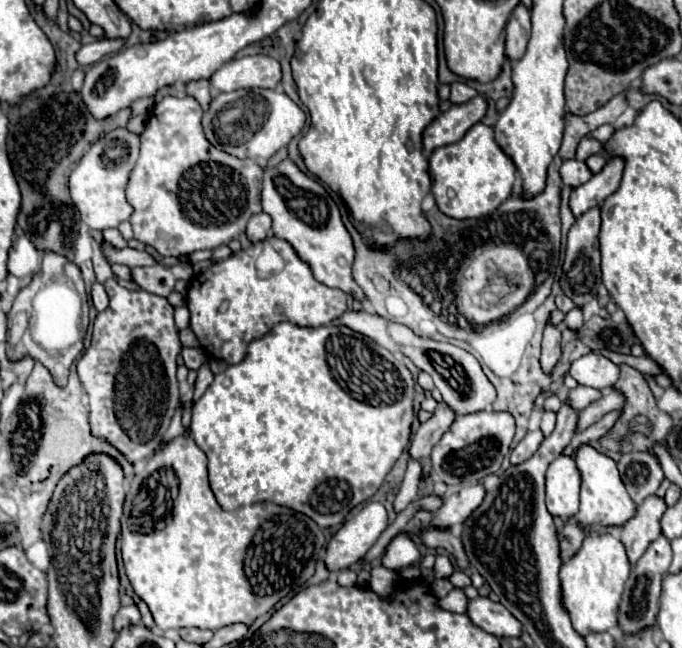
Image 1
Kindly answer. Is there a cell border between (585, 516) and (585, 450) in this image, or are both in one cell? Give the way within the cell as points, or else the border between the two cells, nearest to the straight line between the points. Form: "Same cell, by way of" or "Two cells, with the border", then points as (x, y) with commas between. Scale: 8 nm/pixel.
Same cell, by way of (591, 513), (596, 497)

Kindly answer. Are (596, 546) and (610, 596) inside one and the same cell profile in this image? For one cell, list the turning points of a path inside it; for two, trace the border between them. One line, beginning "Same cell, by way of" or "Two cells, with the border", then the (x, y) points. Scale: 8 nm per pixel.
Same cell, by way of (599, 591)

